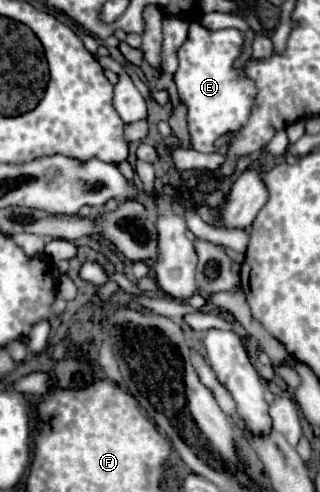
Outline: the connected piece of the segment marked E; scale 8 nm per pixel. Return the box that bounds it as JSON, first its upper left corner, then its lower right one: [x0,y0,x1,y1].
[175,22,257,152]

